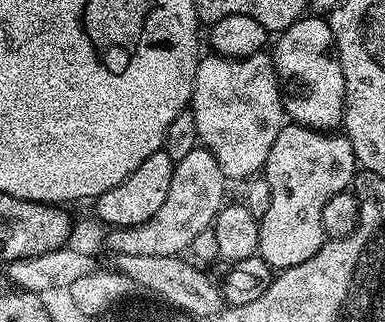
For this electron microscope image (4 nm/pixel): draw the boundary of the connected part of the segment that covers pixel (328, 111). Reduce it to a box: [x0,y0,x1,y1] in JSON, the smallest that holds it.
[271,18,345,132]

